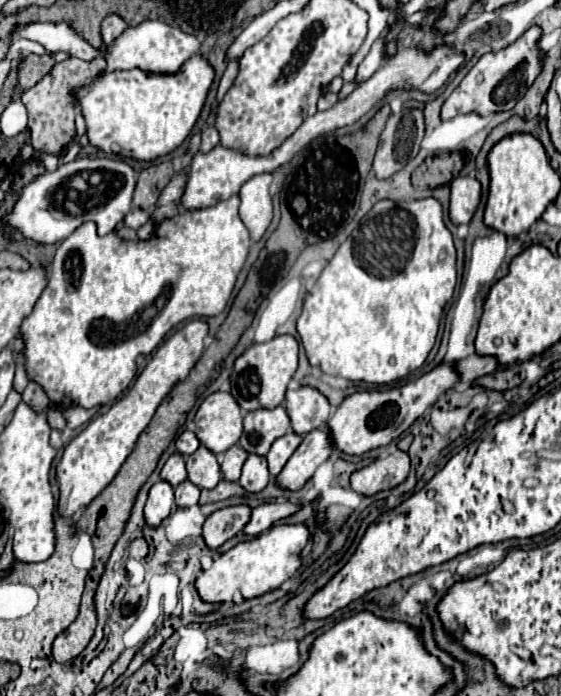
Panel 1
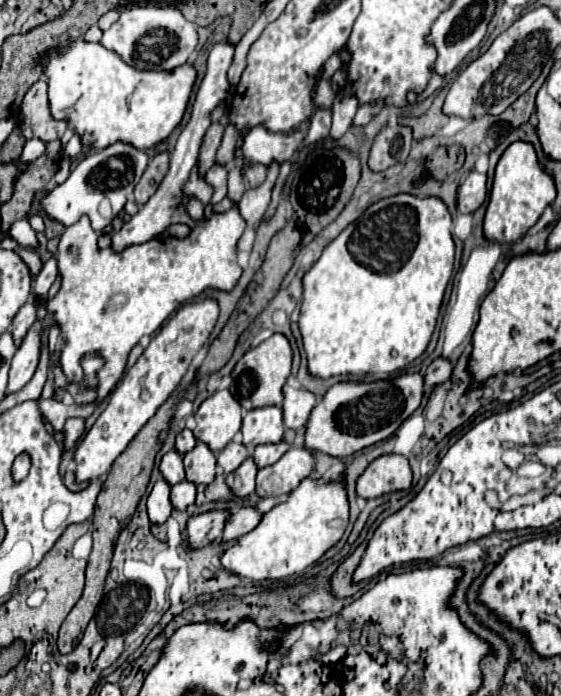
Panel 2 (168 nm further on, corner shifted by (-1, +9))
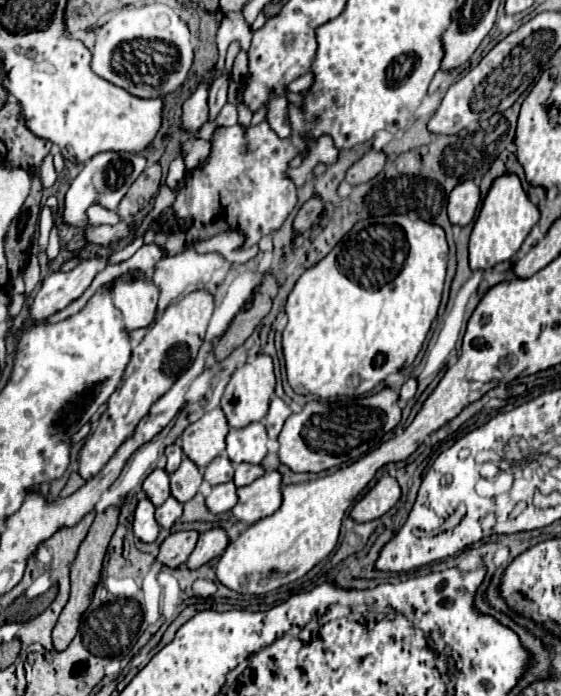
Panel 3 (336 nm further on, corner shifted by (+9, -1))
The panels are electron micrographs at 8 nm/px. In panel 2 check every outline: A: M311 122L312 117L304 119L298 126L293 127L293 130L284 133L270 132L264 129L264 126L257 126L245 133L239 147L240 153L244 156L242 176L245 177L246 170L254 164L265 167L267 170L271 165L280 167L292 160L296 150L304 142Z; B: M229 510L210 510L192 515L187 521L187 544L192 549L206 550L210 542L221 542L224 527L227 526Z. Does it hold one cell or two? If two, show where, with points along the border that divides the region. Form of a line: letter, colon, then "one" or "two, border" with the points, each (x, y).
A: one
B: one

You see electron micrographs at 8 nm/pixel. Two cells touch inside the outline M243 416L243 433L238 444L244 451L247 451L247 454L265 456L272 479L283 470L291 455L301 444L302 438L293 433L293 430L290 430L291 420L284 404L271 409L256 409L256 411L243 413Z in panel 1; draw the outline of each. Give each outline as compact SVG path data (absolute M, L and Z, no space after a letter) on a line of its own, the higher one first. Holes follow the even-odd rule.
M284 404L243 413L243 433L238 441L247 454L267 455L271 445L290 431L291 420Z
M290 430L283 437L276 439L271 445L270 451L268 451L267 455L264 455L271 479L283 470L283 467L285 467L294 451L297 450L301 441L301 436Z

